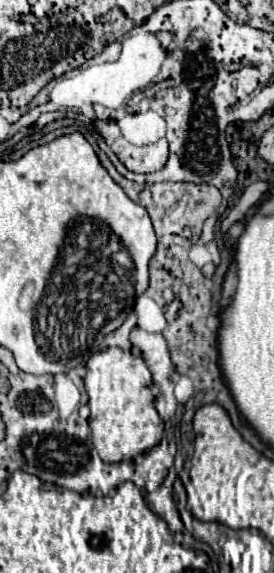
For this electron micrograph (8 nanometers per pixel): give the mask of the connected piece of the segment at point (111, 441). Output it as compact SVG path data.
M118 347L94 353L86 363L84 385L89 398L88 423L92 443L104 463L132 459L160 443L164 421L154 407L154 395L150 391L152 375L142 357L134 357Z

